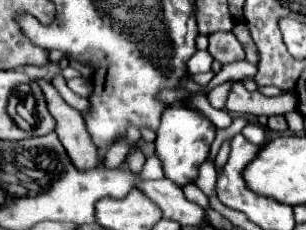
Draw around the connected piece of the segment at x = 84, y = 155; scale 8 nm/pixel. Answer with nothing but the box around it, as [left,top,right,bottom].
[39,80,101,170]

